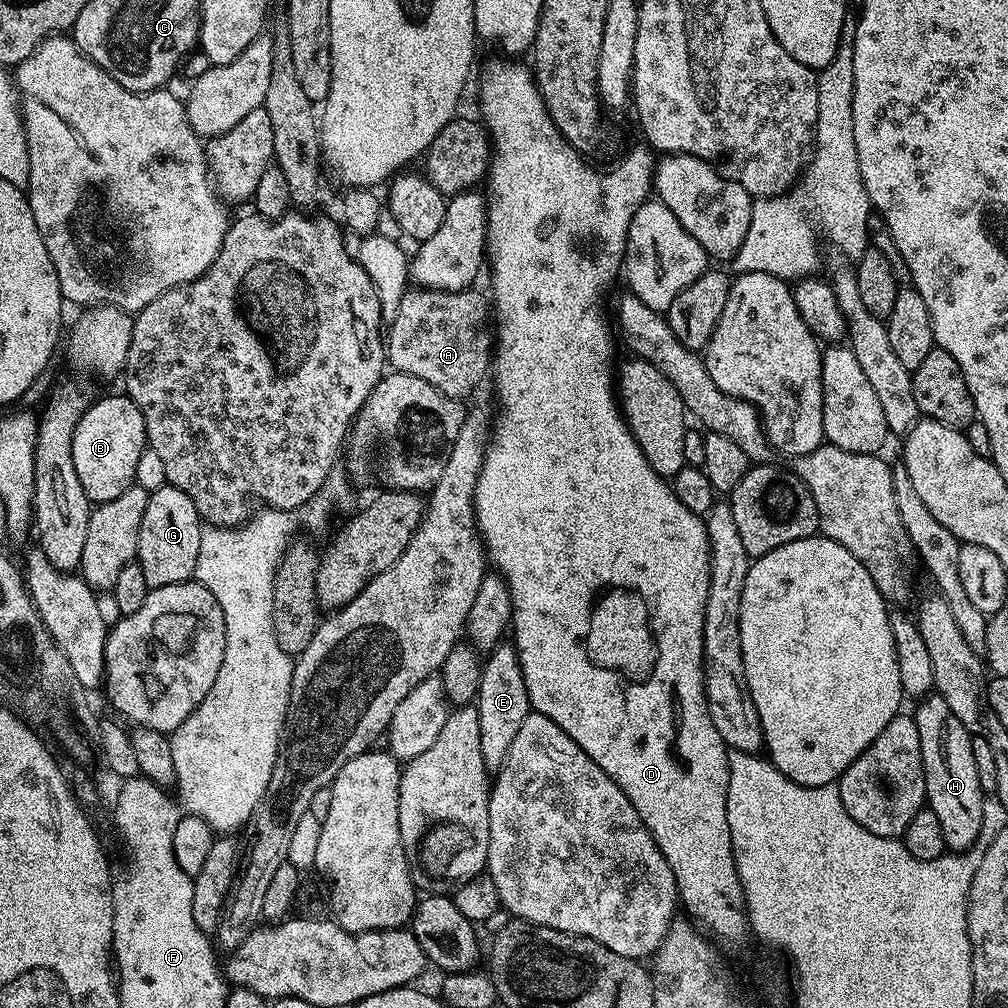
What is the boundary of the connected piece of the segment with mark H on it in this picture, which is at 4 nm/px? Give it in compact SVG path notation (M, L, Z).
M929 694L919 701L914 711L918 738L922 742L924 794L942 826L944 843L953 853L960 854L975 844L982 830L982 804L986 793L978 782L978 766L974 766L972 736L954 718L954 710L946 706L946 698Z

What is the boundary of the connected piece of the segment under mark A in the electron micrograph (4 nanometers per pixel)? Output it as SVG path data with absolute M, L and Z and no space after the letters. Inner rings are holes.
M413 287L404 293L401 298L401 305L398 307L396 319L389 323L386 328L386 360L389 365L397 372L405 372L406 374L414 374L414 378L422 378L422 382L430 382L430 386L434 386L434 390L438 390L442 394L446 394L451 400L463 401L464 396L468 396L480 383L484 380L484 375L489 375L490 365L494 360L494 328L490 323L490 304L484 296L477 290L465 290L463 292L443 292L442 290L434 290L433 288Z

